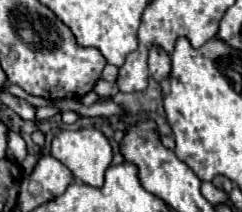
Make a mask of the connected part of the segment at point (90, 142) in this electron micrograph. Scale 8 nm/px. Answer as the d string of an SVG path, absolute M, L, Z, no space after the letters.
M80 128L80 130L60 130L52 140L52 156L60 160L76 180L88 186L104 186L104 172L112 164L112 146L108 138L98 128Z

